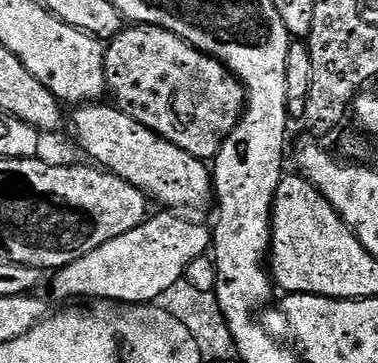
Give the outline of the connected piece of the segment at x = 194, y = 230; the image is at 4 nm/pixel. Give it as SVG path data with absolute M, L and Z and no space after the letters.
M158 212L155 216L147 217L146 221L142 222L136 228L132 228L132 232L124 232L124 236L116 236L116 240L108 240L104 244L100 244L100 248L92 248L92 252L88 252L84 256L80 256L80 260L69 262L66 266L60 266L53 271L54 278L54 294L58 298L94 298L90 300L105 300L110 304L154 304L159 301L158 297L161 294L166 294L173 288L177 282L183 281L186 273L186 266L192 264L192 260L203 257L211 249L212 246L212 230L209 225L201 226L198 222L189 222L186 216L178 212Z

